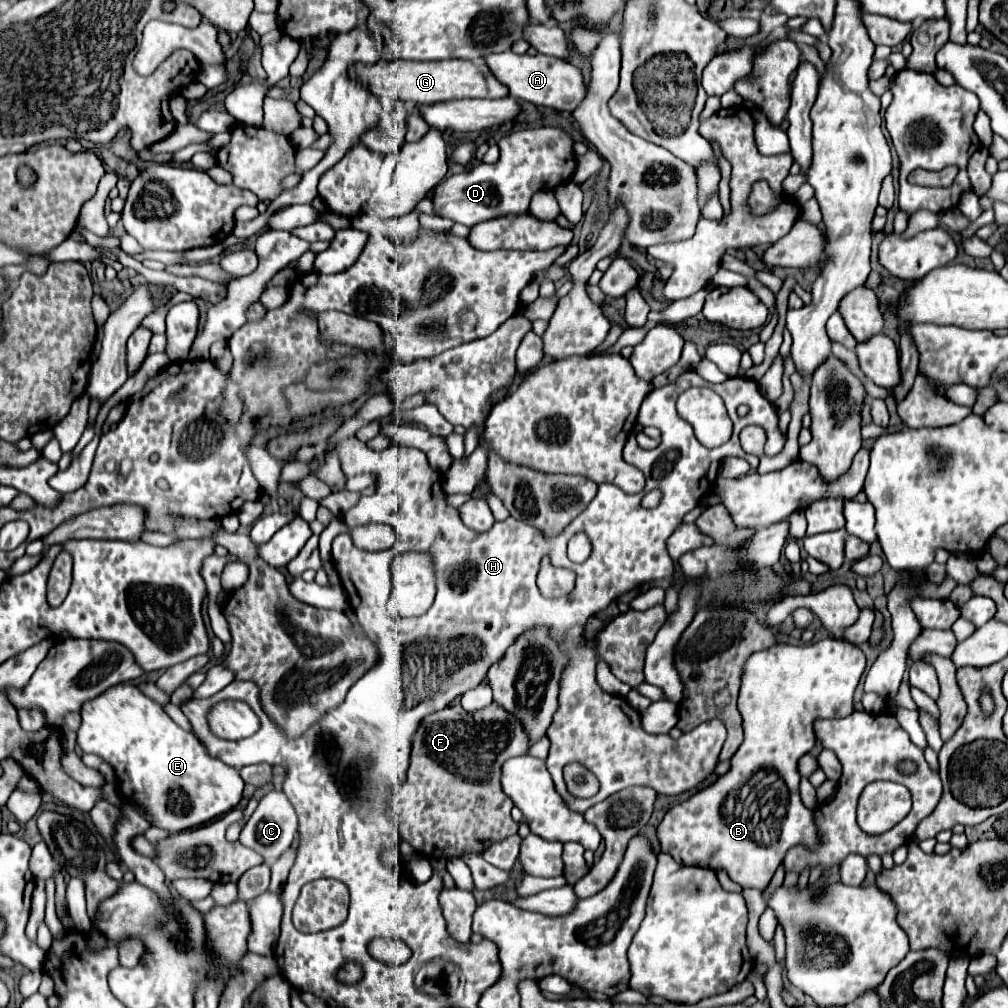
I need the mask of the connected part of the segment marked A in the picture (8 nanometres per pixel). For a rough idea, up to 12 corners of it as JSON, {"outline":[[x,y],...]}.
{"outline":[[489,54],[509,94],[561,112],[587,96],[583,72],[543,54]]}

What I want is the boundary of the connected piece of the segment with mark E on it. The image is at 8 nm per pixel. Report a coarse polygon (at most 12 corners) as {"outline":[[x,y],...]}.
{"outline":[[133,684],[81,708],[77,746],[169,834],[243,780]]}

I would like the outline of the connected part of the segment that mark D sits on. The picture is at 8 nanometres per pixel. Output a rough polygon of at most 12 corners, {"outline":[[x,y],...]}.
{"outline":[[513,130],[495,164],[435,188],[443,218],[475,226],[527,214],[573,180],[571,134]]}

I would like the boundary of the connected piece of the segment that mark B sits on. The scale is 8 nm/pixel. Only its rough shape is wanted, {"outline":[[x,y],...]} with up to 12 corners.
{"outline":[[863,650],[745,664],[731,770],[673,806],[661,852],[765,890],[821,830],[799,798],[815,718],[845,718]]}

